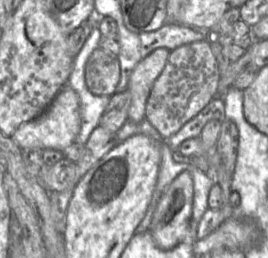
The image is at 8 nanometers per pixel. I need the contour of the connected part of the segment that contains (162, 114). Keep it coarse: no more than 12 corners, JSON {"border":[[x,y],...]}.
{"border":[[205,39],[172,50],[145,119],[170,138],[217,96]]}

